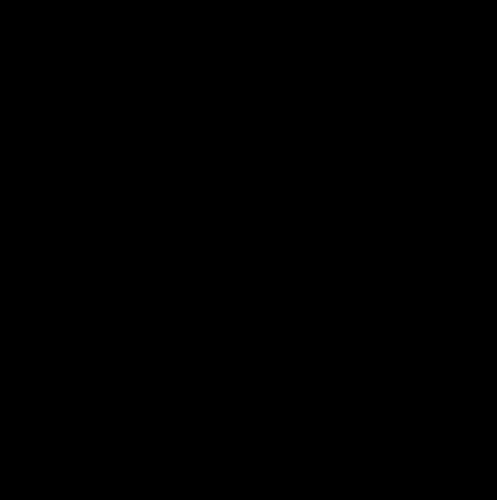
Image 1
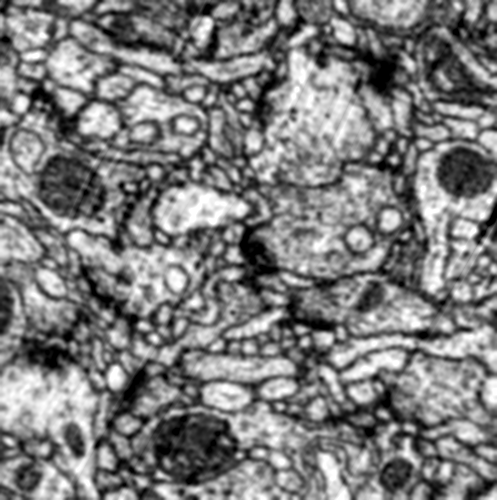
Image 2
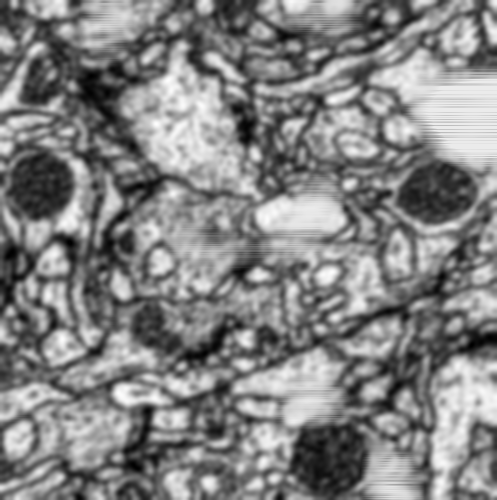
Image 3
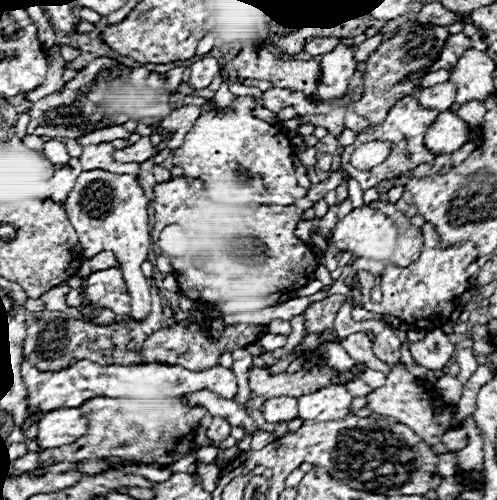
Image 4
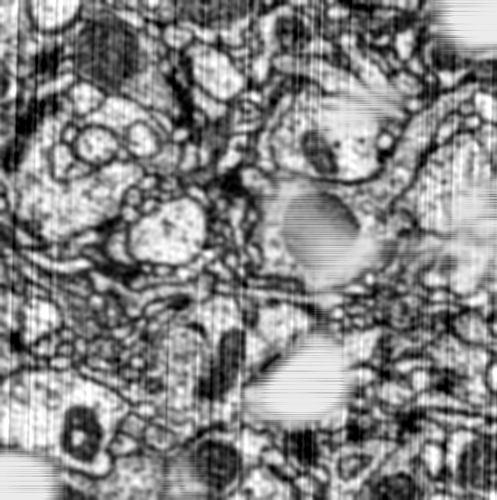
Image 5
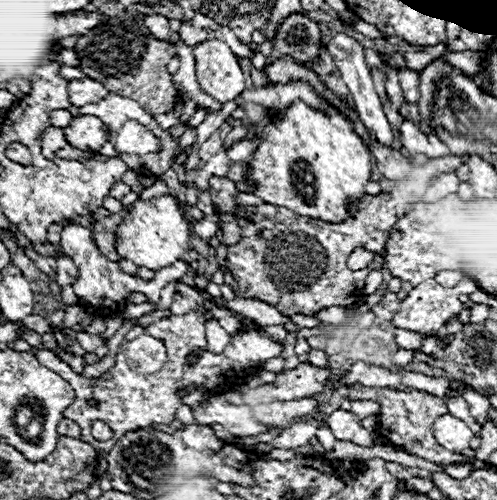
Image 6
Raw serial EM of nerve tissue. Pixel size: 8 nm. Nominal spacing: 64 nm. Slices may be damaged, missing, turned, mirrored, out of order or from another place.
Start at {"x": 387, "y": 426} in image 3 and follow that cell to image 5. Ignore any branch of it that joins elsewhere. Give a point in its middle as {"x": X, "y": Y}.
{"x": 123, "y": 445}

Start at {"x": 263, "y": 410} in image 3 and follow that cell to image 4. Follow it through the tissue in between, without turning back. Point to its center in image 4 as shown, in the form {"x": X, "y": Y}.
{"x": 284, "y": 409}

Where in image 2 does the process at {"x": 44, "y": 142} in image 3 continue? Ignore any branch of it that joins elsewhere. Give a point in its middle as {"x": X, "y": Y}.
{"x": 436, "y": 134}

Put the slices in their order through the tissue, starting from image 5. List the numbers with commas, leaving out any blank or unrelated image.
5, 6, 4, 2, 3

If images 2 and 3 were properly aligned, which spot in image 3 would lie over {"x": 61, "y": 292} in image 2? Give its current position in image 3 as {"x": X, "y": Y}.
{"x": 477, "y": 280}

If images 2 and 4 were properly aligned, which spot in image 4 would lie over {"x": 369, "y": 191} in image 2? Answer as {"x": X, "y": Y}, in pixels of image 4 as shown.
{"x": 187, "y": 205}

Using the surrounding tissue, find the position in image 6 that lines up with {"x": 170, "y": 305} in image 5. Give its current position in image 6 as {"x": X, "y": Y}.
{"x": 141, "y": 312}

